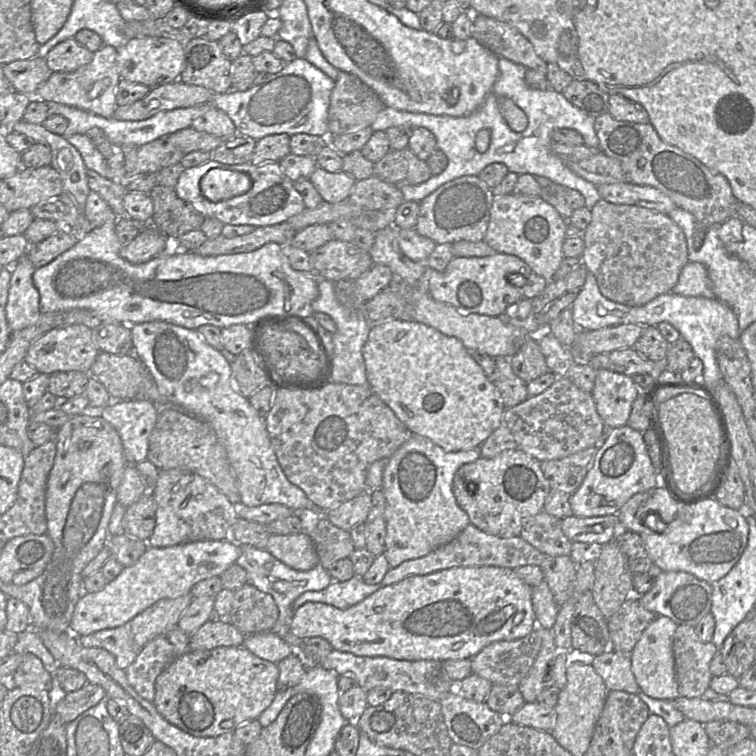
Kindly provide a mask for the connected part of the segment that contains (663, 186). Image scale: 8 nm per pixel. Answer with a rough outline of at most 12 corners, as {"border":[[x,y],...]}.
{"border":[[595,118],[603,154],[705,232],[736,217],[727,179],[650,123]]}

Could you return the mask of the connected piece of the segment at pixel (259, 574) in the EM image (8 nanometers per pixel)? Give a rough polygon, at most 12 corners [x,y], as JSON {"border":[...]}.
{"border":[[254,546],[236,564],[249,584],[279,609],[271,631],[289,631],[293,602],[333,582],[319,562],[310,570],[285,565]]}

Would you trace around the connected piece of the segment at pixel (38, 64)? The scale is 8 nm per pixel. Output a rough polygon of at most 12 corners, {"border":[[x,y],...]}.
{"border":[[45,57],[2,67],[11,89],[34,96],[52,74]]}

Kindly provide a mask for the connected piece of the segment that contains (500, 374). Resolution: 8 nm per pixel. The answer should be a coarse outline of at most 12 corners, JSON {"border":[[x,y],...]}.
{"border":[[508,357],[495,359],[490,381],[505,408],[529,397],[527,383],[513,372]]}

